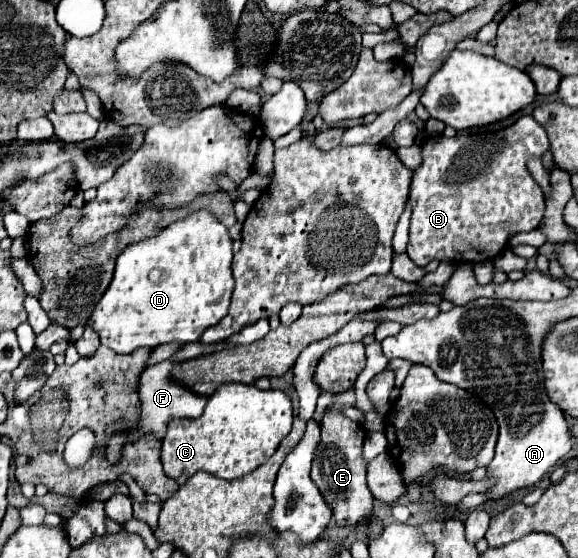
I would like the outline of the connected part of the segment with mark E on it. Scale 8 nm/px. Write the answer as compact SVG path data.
M347 389L343 393L333 395L333 405L327 407L325 417L321 421L321 441L315 449L311 479L323 493L325 501L333 509L333 517L339 527L355 525L363 519L371 517L373 495L365 481L365 463L361 459L361 445L365 439L363 426L352 421L343 413L345 409L355 407L355 389Z

